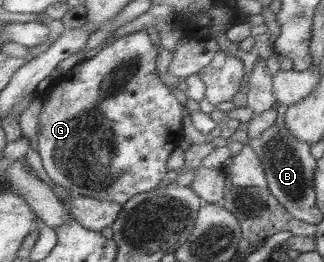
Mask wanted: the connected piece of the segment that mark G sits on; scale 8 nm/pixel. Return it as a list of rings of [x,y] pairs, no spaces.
[[[139,30],[123,35],[120,38],[111,41],[109,45],[103,47],[93,57],[78,62],[71,69],[60,74],[55,80],[52,80],[45,92],[39,93],[41,98],[41,110],[37,118],[37,154],[41,159],[43,170],[51,182],[63,186],[70,190],[70,196],[85,196],[105,200],[109,202],[118,202],[122,205],[127,202],[134,194],[144,193],[155,188],[162,178],[167,174],[166,160],[169,154],[177,147],[183,139],[182,134],[182,112],[179,102],[175,99],[175,93],[169,91],[157,76],[155,69],[155,58],[157,58],[157,47],[151,43],[145,30]]]

